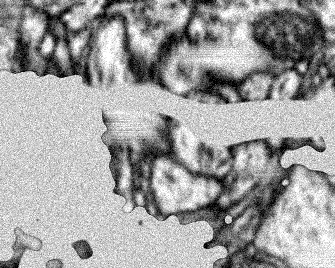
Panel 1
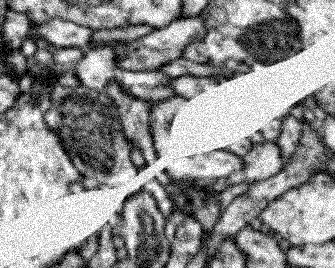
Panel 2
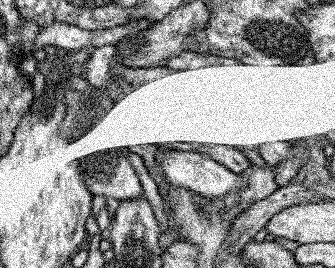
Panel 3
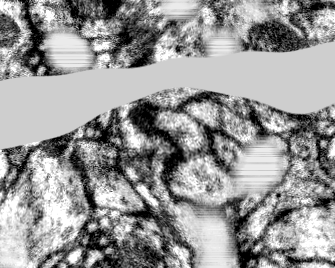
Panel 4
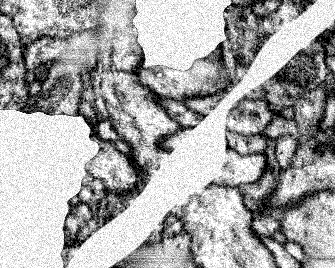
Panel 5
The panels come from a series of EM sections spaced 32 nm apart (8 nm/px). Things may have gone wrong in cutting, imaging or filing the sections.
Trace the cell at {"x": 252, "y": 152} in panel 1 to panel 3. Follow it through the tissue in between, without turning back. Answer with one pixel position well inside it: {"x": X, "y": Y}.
{"x": 261, "y": 178}

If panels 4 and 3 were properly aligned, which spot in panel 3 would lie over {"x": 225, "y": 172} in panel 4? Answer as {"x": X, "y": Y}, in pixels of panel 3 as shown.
{"x": 223, "y": 169}

